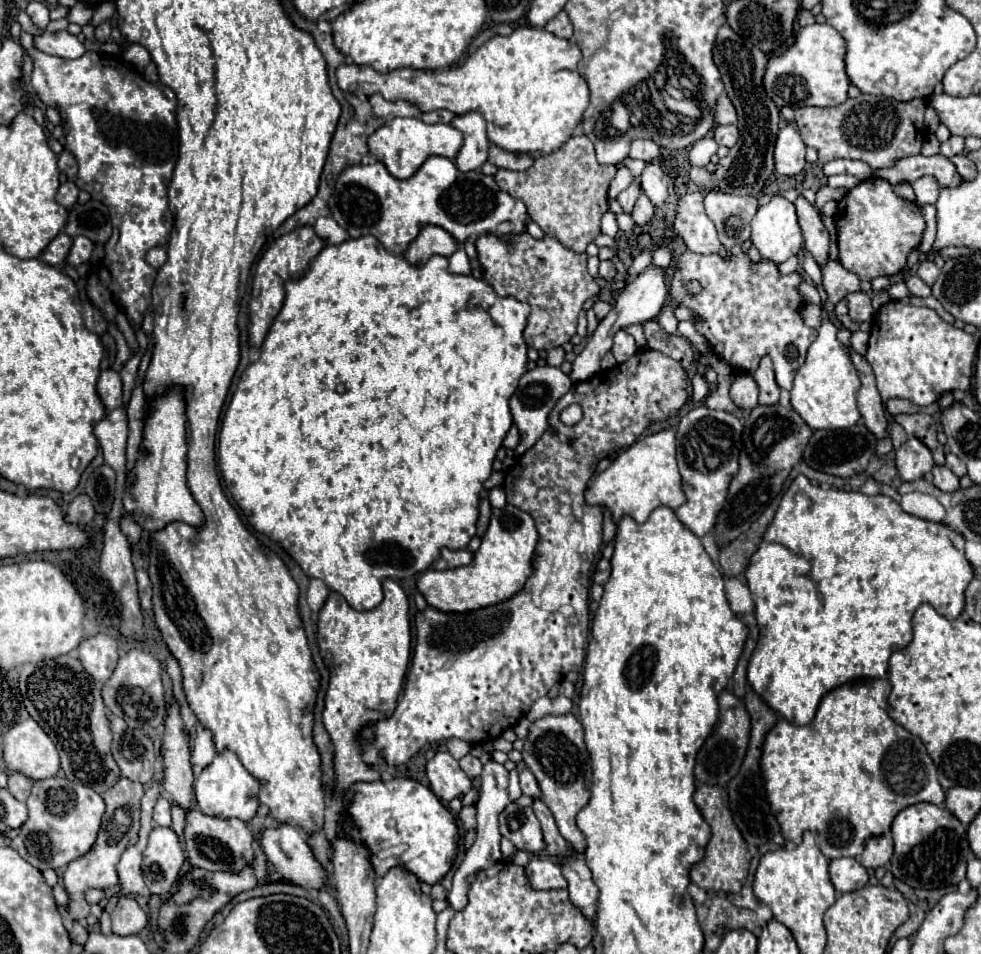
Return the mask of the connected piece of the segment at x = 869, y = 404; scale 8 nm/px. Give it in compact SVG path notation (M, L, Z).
M850 350L852 362L858 370L858 376L862 380L862 388L858 392L858 410L860 416L866 424L866 428L878 438L886 438L888 436L888 416L886 416L886 408L884 402L880 398L880 392L876 388L876 380L874 380L874 372L868 364L868 360L856 352Z

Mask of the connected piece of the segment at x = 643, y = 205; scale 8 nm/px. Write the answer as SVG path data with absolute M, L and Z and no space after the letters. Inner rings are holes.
M644 194L638 198L634 210L632 210L632 218L638 226L644 226L650 222L650 218L654 216L654 206L648 202L648 198L644 198Z

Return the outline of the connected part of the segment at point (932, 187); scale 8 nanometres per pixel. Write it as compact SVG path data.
M922 176L916 182L912 182L912 186L914 186L914 194L916 194L916 204L918 206L936 204L938 194L940 194L940 186L938 186L934 176Z

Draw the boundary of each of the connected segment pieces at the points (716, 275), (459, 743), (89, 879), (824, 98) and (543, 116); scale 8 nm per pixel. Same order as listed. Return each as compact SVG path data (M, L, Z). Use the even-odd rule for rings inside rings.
M684 252L676 264L678 268L670 280L670 296L678 300L680 306L688 306L702 316L702 322L696 324L696 328L706 336L712 350L736 372L746 374L756 370L762 356L770 356L778 386L792 390L794 374L804 364L808 346L816 340L816 330L808 328L800 316L802 298L796 290L802 282L800 274L794 272L784 276L778 272L776 264L768 260L750 262L744 252L728 262L718 254L704 256ZM688 280L698 280L702 284L702 294L686 294L684 282Z
M452 738L452 740L448 740L446 742L446 746L448 746L448 752L456 758L456 760L460 760L462 756L466 756L468 752L470 752L470 746L468 746L468 742L464 742L464 740L458 740L458 738Z
M120 778L116 786L108 792L102 794L106 802L106 814L102 818L102 828L98 832L98 838L94 846L88 850L78 860L72 860L66 870L64 870L64 888L68 892L68 914L72 920L82 920L90 914L90 904L86 902L86 892L90 888L108 888L118 884L118 874L116 874L116 864L122 856L122 852L130 846L136 844L138 838L138 828L140 828L140 798L144 796L144 786L138 782L132 782L128 778Z
M812 24L798 30L796 40L778 56L768 56L764 90L776 106L838 106L848 98L844 70L844 38L828 24Z
M522 26L522 28L516 28L510 36L490 38L462 64L458 64L456 68L436 72L436 74L412 70L412 68L400 68L400 70L380 74L370 66L342 64L336 70L336 80L344 92L352 90L356 94L366 94L366 96L380 92L384 94L386 100L394 100L394 102L410 100L422 112L430 112L436 108L446 108L458 116L468 114L468 112L480 112L488 124L488 138L496 146L508 152L550 154L550 152L556 152L560 146L564 146L572 138L572 132L582 120L582 114L590 102L588 84L584 76L578 72L580 58L582 58L580 48L572 40L558 38L552 32L546 32L544 28Z

